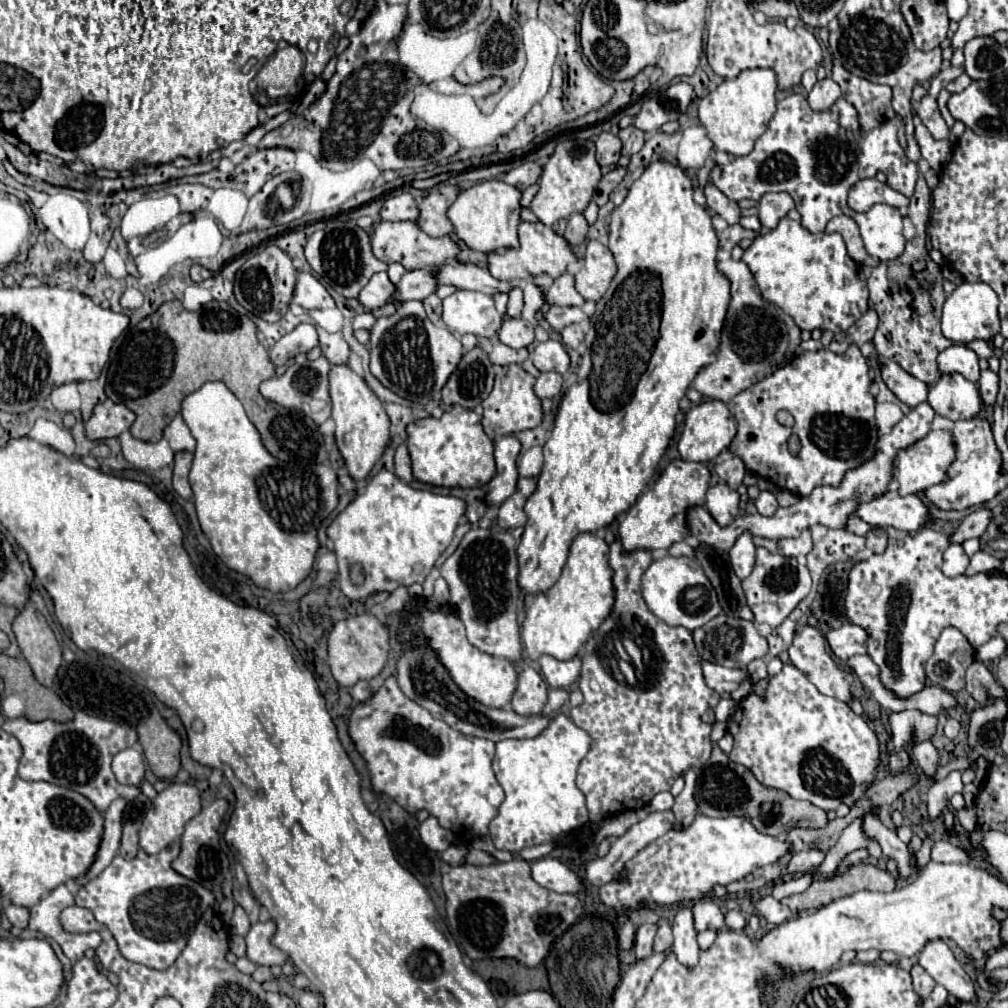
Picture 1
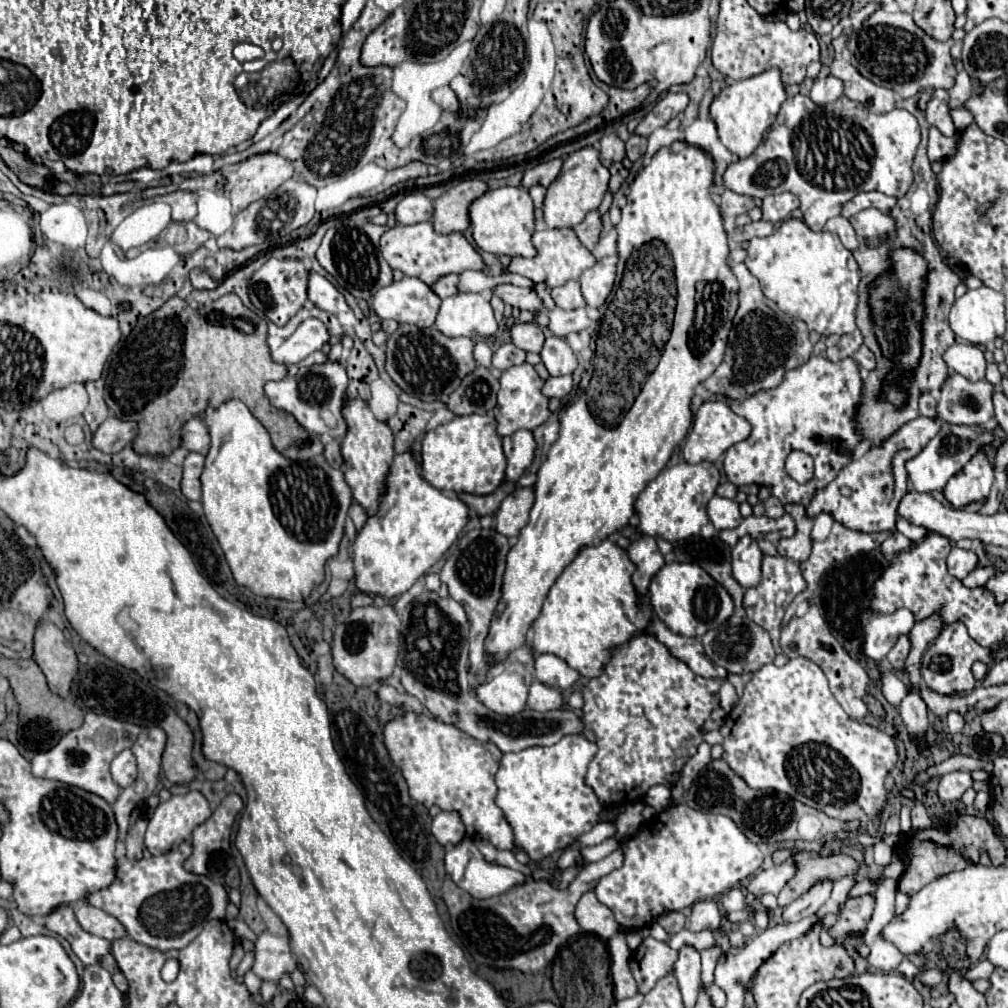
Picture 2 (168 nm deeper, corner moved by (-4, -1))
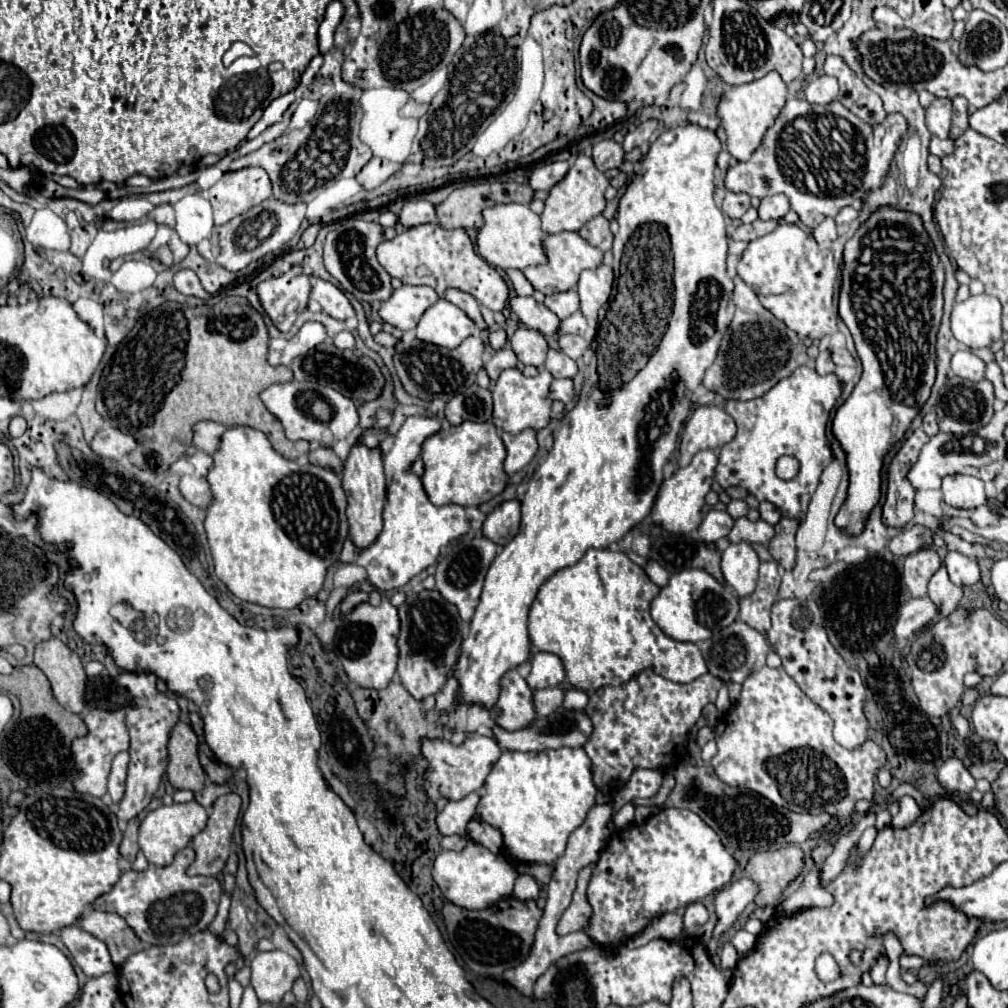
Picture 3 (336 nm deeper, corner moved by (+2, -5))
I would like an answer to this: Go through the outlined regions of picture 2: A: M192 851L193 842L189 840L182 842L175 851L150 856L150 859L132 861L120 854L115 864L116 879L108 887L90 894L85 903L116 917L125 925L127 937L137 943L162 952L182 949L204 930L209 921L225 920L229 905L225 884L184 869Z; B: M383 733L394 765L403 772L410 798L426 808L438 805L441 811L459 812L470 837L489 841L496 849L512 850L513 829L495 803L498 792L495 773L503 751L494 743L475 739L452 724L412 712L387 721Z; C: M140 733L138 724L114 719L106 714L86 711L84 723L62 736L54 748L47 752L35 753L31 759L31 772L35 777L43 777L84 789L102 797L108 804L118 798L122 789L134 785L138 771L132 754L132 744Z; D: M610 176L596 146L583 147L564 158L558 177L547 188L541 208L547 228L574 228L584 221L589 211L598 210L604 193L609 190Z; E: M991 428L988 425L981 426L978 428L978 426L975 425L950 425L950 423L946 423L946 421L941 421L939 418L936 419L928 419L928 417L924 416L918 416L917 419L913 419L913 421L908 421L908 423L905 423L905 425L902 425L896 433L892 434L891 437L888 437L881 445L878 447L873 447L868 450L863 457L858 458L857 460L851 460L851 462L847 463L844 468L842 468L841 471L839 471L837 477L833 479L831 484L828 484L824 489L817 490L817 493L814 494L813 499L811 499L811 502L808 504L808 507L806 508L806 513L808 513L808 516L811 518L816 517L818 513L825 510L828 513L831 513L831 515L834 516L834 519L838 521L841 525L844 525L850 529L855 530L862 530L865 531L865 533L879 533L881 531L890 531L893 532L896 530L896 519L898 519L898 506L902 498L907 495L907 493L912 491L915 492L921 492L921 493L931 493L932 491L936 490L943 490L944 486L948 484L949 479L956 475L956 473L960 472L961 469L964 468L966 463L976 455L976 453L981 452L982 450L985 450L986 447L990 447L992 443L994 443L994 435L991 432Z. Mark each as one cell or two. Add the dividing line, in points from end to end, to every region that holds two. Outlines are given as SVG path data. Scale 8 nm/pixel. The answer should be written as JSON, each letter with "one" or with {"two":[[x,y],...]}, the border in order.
{"A":"one","B":"one","C":{"two":[[130,748],[124,748],[111,761],[109,766],[111,779],[121,789]]},"D":"one","E":{"two":[[942,421],[937,432],[904,466],[910,489]]}}

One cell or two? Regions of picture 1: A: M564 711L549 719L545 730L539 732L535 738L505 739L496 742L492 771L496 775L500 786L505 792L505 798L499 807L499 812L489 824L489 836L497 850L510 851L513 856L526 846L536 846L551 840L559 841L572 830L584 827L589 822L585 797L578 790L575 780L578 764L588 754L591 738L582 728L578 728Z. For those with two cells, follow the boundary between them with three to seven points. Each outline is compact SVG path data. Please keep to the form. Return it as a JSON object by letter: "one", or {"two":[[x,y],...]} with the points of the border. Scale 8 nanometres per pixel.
{"A":"one"}

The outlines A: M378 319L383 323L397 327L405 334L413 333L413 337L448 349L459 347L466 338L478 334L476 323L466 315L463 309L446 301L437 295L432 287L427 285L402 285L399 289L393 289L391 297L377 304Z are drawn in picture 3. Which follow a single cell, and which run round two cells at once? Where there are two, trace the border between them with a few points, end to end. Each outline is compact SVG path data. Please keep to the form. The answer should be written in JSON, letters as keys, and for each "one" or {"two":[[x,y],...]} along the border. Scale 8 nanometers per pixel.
{"A":{"two":[[439,296],[421,315],[413,333]]}}

